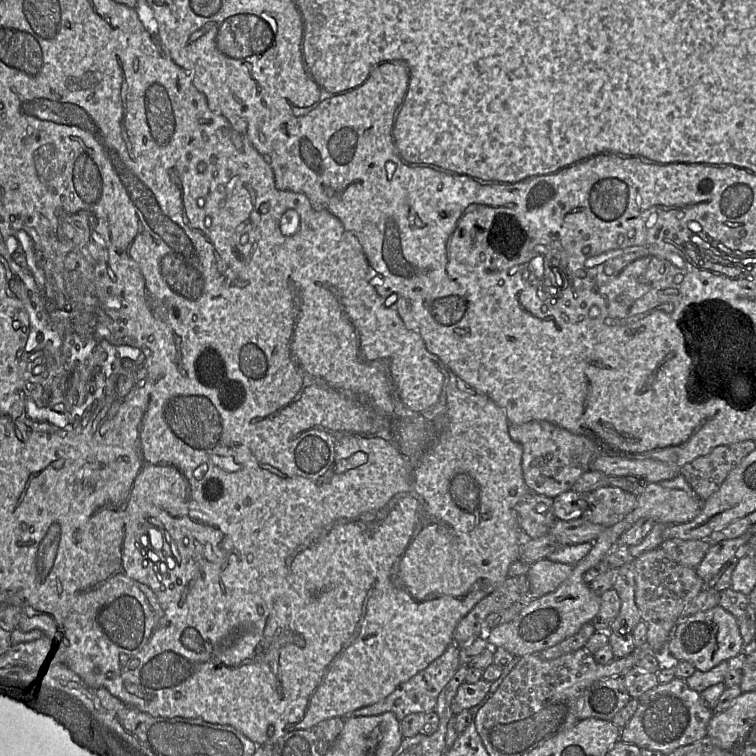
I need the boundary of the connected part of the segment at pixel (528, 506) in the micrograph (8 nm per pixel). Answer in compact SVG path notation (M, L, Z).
M530 493L515 507L519 525L528 539L537 539L550 533L556 517L553 498Z

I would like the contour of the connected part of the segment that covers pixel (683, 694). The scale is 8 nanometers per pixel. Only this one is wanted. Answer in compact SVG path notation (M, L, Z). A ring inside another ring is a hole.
M675 677L668 683L659 683L638 700L637 711L620 731L621 741L667 755L707 736L713 709L705 703L699 692L689 688L685 680Z

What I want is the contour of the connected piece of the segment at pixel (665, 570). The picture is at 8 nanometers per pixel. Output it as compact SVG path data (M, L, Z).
M657 547L634 558L636 569L635 601L642 620L647 624L647 644L656 653L666 652L670 635L678 623L683 610L705 588L695 568L671 560Z

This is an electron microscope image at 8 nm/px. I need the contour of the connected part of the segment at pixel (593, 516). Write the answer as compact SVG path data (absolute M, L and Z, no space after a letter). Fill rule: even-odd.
M600 487L588 494L588 507L581 518L606 528L622 521L637 506L638 496L618 487Z

